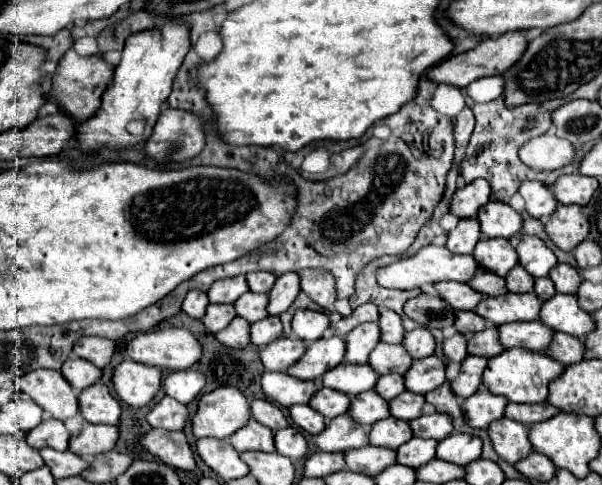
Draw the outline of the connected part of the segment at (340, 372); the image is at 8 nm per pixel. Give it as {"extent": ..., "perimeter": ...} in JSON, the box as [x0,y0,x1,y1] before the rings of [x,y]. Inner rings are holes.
{"extent":[323,361,379,395],"perimeter":[[[343,361],[339,367],[327,371],[327,375],[323,375],[323,385],[343,391],[347,395],[359,395],[363,391],[369,391],[375,387],[379,375],[375,373],[375,369],[365,363],[365,365],[355,365],[349,361]]]}

